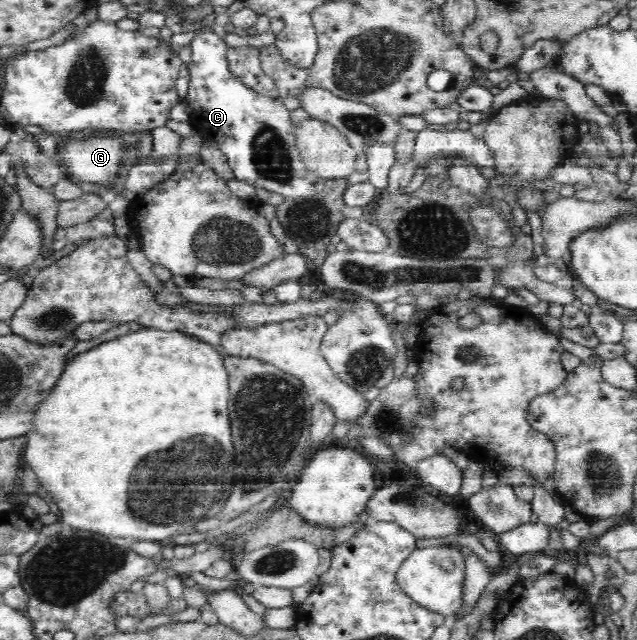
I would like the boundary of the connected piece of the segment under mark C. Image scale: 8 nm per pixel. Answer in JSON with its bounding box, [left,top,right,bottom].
[185,29,326,201]

